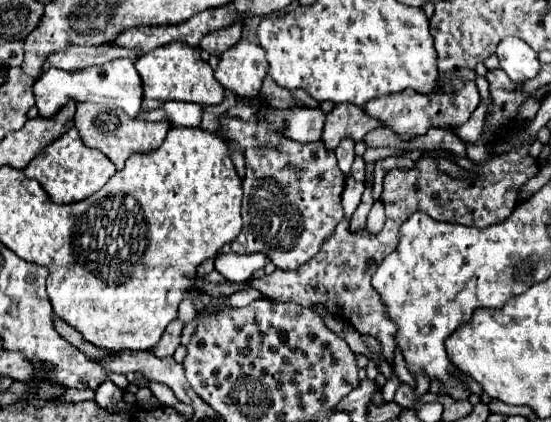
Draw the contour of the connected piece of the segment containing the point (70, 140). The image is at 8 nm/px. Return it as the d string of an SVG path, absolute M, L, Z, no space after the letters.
M71 128L63 136L59 136L53 144L49 144L39 156L35 156L33 162L23 170L27 178L35 178L43 190L49 194L49 198L57 204L71 204L81 202L95 194L103 184L115 174L115 166L107 156L99 150L91 150L83 144L79 138L77 128Z

